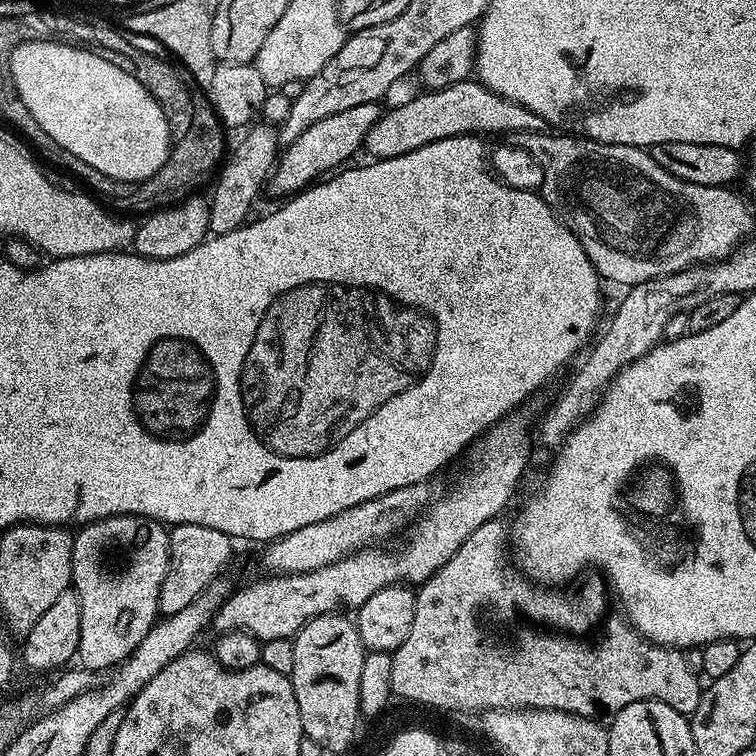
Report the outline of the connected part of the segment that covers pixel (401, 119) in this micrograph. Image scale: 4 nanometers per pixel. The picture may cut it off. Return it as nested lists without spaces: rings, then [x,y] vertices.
[[[469,78],[450,87],[421,92],[396,108],[381,113],[378,122],[367,132],[365,151],[373,159],[400,157],[411,150],[420,149],[430,142],[465,135],[492,134],[494,132],[545,132],[548,125],[540,115],[522,105],[498,95],[478,80]]]

